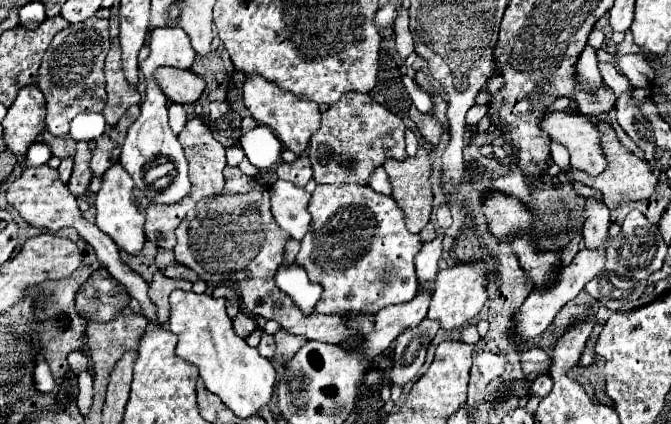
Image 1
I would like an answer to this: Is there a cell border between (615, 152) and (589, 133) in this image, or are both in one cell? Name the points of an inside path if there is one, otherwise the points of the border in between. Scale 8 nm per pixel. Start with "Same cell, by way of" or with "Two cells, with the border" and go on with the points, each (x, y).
Two cells, with the border (572, 167), (576, 170), (587, 172), (592, 176), (599, 176), (608, 166), (608, 159), (605, 157), (603, 149), (601, 149), (601, 130), (593, 119)

